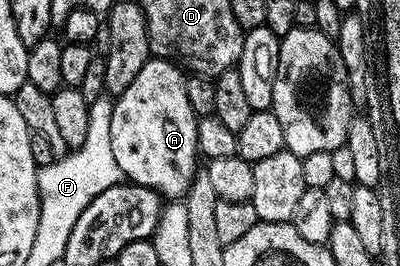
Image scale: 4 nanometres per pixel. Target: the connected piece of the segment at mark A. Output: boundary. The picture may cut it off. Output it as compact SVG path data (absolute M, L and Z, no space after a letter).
M152 57L133 77L129 89L111 104L109 137L113 141L113 158L130 182L151 187L168 200L182 200L197 174L198 124L193 105L189 105L184 72L170 59Z

